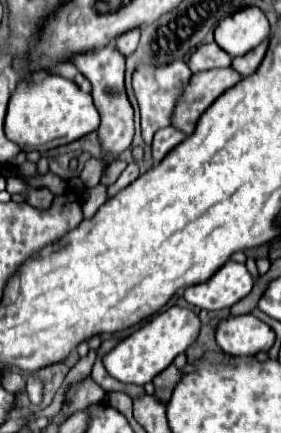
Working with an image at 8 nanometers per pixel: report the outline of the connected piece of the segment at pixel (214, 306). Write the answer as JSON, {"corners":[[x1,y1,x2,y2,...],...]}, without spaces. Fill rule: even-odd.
{"corners":[[227,261,209,281,191,285,185,289,183,297,187,303,207,311,229,309,241,301,253,289,253,277,247,267,235,261]]}

